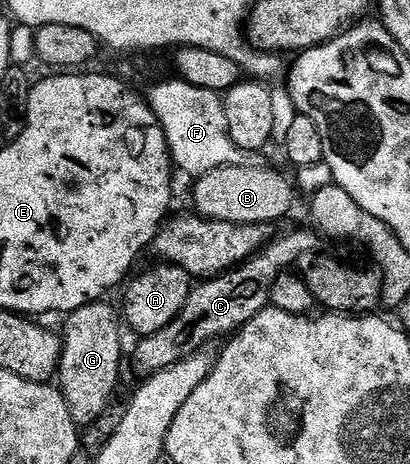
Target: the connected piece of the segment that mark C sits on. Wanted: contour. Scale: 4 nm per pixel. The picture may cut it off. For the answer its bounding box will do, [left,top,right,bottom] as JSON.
[135,231,321,378]

